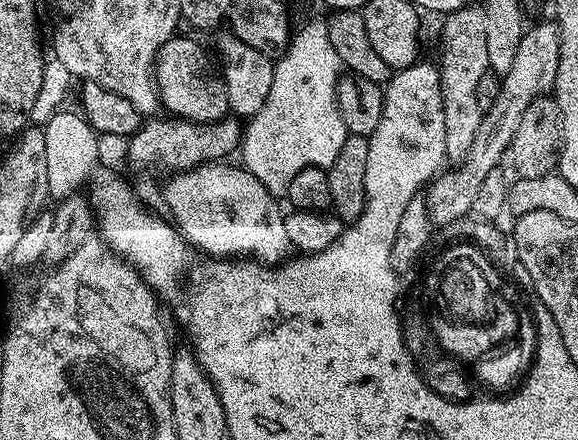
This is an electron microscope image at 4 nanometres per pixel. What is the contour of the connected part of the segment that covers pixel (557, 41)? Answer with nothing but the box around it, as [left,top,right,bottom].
[426,21,561,227]

